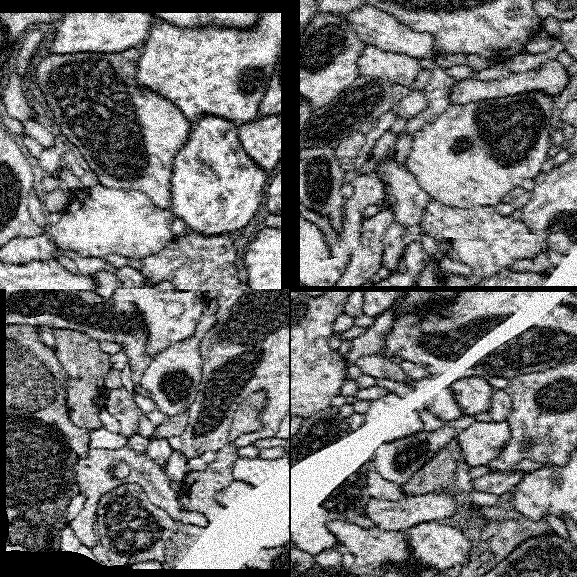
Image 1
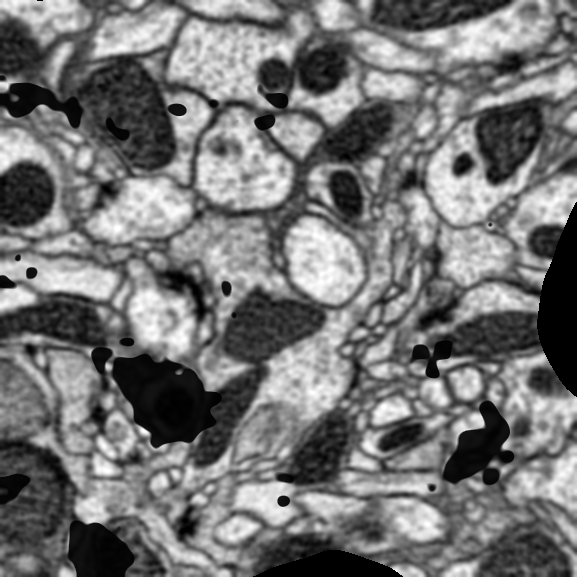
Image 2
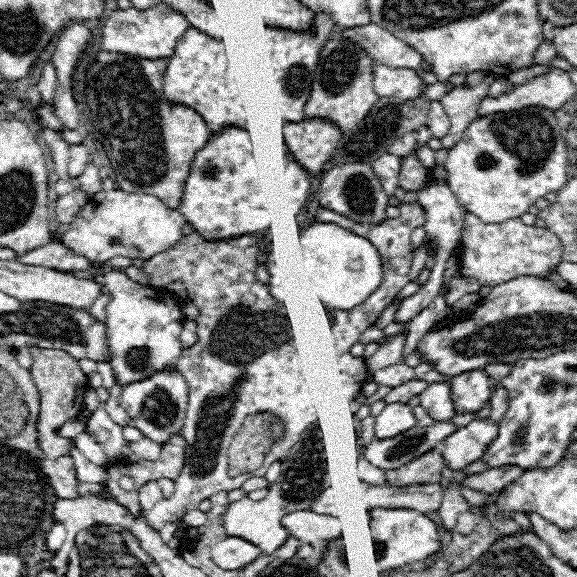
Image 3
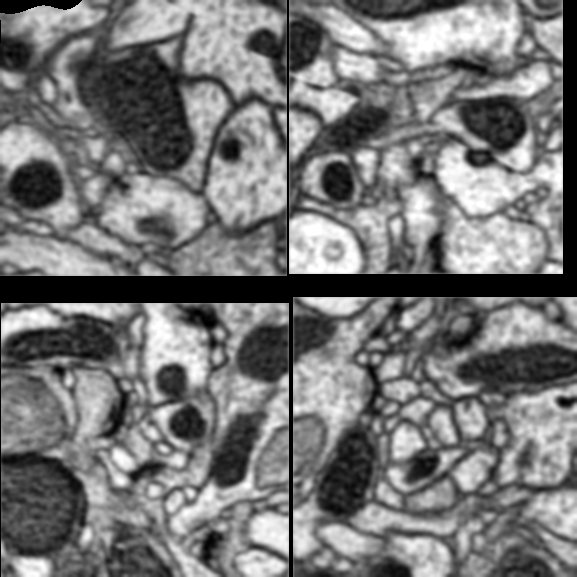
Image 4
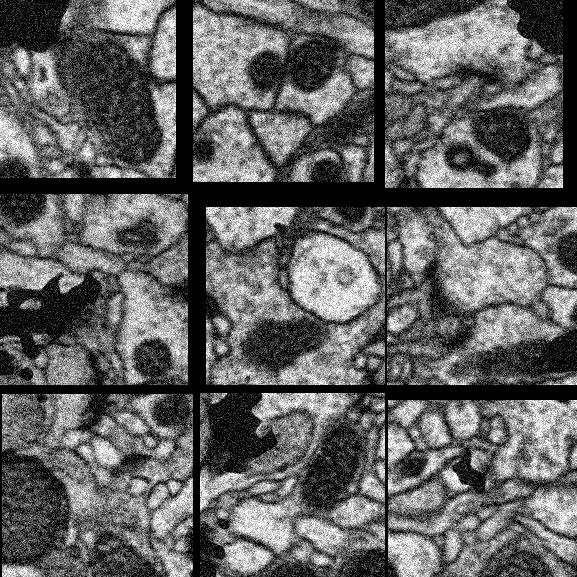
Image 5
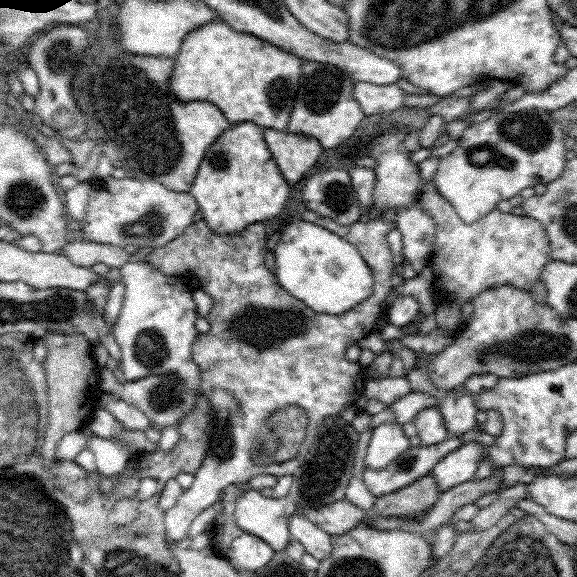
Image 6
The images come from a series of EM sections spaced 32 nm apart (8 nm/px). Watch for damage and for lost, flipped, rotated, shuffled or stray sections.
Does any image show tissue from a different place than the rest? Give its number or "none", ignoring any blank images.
none

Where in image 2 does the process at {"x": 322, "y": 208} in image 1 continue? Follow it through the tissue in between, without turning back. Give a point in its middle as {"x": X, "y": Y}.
{"x": 343, "y": 188}

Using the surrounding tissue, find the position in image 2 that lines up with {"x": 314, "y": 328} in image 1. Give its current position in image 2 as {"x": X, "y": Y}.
{"x": 327, "y": 338}

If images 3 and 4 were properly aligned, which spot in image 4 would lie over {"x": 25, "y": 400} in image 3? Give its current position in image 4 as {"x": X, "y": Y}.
{"x": 65, "y": 416}

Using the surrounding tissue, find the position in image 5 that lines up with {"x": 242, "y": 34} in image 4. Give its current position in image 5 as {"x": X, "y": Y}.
{"x": 244, "y": 57}

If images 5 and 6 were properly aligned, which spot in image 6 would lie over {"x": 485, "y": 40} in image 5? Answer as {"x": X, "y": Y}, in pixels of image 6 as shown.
{"x": 510, "y": 47}

